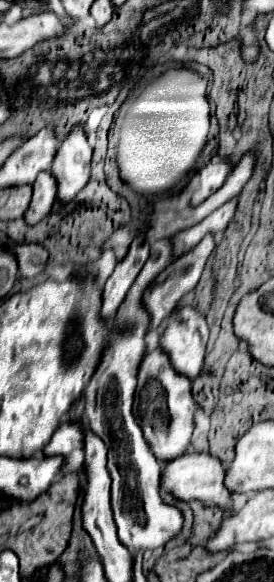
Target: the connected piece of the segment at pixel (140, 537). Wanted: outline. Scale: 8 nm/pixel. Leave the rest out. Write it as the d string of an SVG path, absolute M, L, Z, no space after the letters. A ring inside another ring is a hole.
M173 237L159 239L151 245L151 255L137 275L133 287L129 289L125 301L121 303L115 315L115 327L123 329L123 333L113 335L109 339L109 347L105 349L105 359L101 359L101 367L97 367L97 375L89 381L85 389L85 417L89 419L91 431L95 431L107 445L109 451L109 473L113 479L111 499L113 499L113 517L117 523L117 533L121 543L129 547L129 551L153 551L163 547L169 539L173 539L183 529L183 513L177 505L169 505L161 499L161 463L153 455L149 443L143 437L141 427L133 415L133 399L137 389L137 373L141 359L145 355L145 335L149 331L151 315L143 307L143 293L157 275L167 269L175 261Z

